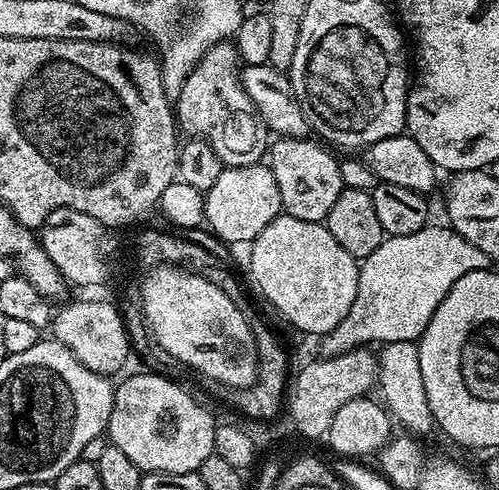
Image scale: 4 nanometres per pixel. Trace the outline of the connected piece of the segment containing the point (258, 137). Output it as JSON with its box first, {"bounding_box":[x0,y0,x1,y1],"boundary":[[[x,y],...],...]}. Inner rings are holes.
{"bounding_box":[174,43,270,168],"boundary":[[[235,43],[216,44],[185,78],[174,102],[177,129],[185,137],[206,141],[226,168],[261,163],[270,148],[268,128],[240,81],[241,67]]]}

